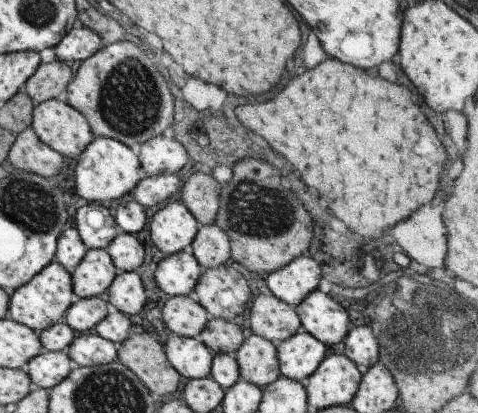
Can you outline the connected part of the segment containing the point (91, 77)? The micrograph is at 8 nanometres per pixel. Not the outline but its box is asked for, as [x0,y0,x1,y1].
[62,42,174,149]

